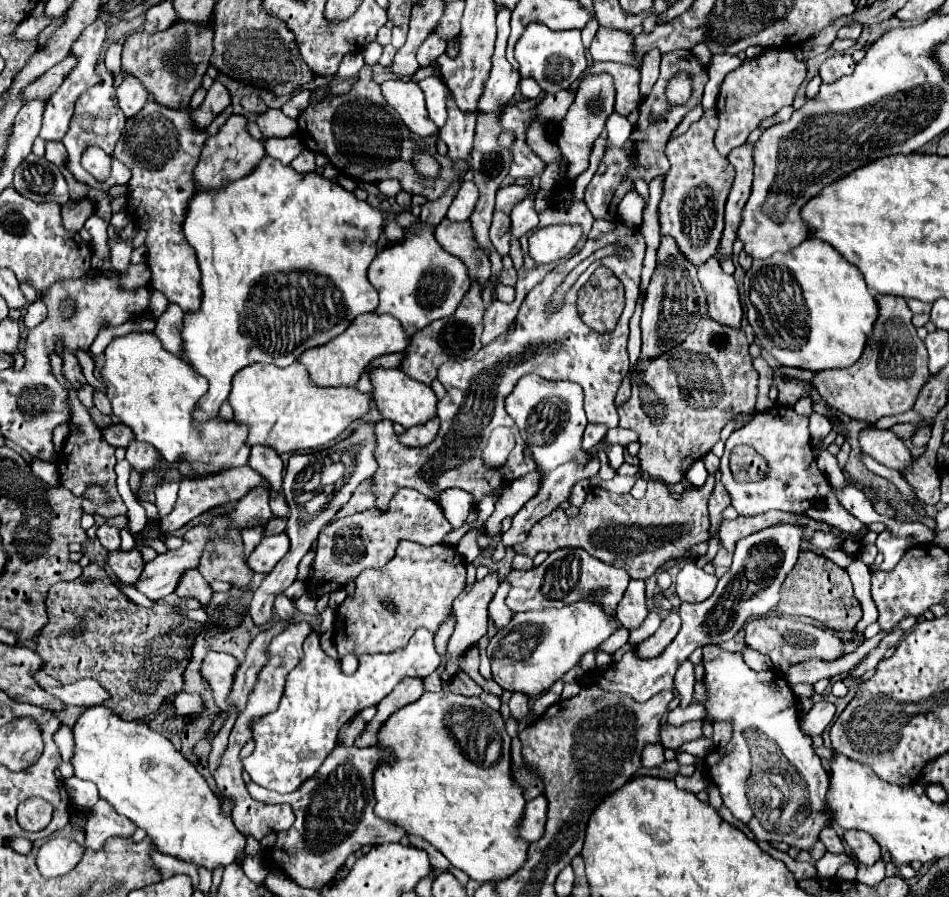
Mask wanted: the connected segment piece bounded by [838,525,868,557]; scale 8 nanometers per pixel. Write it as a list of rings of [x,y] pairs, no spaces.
[[[864,525],[860,529],[860,533],[846,533],[846,537],[842,537],[842,545],[838,545],[838,549],[850,557],[860,557],[864,551],[862,537],[866,535],[866,531],[868,531],[868,525]]]

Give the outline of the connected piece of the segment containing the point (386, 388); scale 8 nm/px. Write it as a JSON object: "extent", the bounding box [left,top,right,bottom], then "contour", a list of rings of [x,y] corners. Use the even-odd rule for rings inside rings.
{"extent":[370,369,438,429],"contour":[[[374,369],[370,373],[370,379],[374,385],[374,401],[380,409],[380,413],[384,415],[384,419],[400,423],[402,427],[408,429],[408,427],[422,425],[422,423],[436,417],[438,399],[436,399],[430,385],[422,385],[422,383],[414,381],[412,377],[408,377],[400,369]]]}

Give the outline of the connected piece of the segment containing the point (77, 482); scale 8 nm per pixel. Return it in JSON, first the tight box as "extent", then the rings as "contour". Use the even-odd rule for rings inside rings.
{"extent":[58,391,126,519],"contour":[[[74,391],[70,393],[70,407],[72,407],[72,425],[76,425],[78,429],[70,433],[64,449],[58,455],[60,485],[66,487],[66,489],[70,489],[76,497],[82,497],[84,489],[90,483],[98,483],[98,485],[102,485],[110,493],[112,503],[106,503],[108,507],[96,507],[92,501],[82,501],[82,513],[100,515],[104,519],[110,519],[110,517],[116,517],[116,515],[126,515],[126,505],[124,505],[122,497],[116,491],[116,473],[114,473],[116,457],[114,457],[114,447],[104,441],[102,431],[94,425],[88,409],[78,401],[78,395]]]}

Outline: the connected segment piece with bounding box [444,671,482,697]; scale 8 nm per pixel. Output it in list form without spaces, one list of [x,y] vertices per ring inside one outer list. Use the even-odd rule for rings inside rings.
[[[462,671],[452,679],[452,683],[444,685],[444,689],[452,691],[452,693],[466,695],[466,697],[472,697],[472,695],[478,697],[478,695],[482,693],[482,687],[480,687],[476,681],[472,681],[470,677],[466,677],[466,673],[462,673]]]

